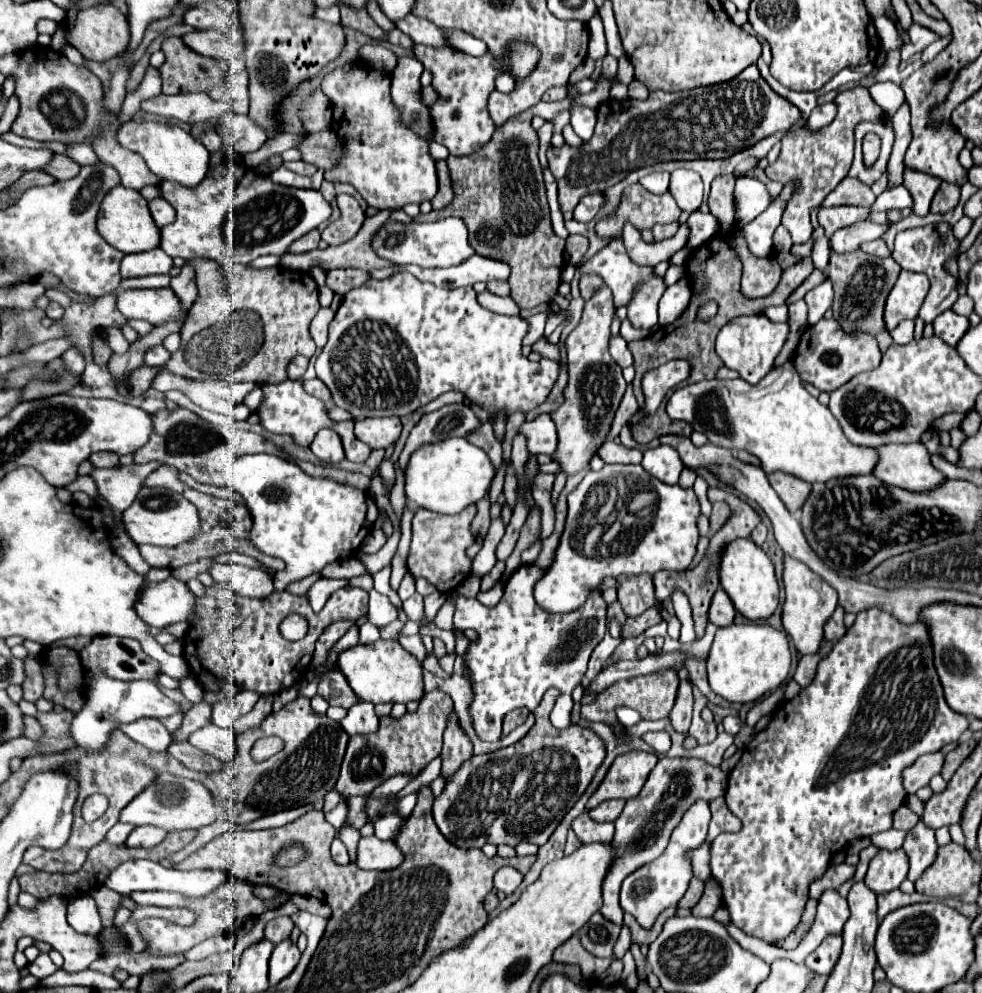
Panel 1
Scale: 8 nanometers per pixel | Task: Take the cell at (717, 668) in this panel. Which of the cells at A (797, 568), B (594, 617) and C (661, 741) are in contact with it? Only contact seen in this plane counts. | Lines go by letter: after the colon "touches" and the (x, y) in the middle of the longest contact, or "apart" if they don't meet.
A: touches (786, 634)
B: apart
C: apart

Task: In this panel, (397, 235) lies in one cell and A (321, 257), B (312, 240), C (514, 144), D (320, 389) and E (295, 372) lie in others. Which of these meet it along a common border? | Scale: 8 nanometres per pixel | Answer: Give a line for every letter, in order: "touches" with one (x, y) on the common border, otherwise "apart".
A: touches (375, 251)
B: apart
C: touches (456, 217)
D: apart
E: apart

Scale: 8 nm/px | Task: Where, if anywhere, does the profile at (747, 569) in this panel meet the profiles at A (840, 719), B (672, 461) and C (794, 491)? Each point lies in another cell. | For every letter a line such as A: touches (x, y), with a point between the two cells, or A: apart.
A: apart
B: apart
C: apart

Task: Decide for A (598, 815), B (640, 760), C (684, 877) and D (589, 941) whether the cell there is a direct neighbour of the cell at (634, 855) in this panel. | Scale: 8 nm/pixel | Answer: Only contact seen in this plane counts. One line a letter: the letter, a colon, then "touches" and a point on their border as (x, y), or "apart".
A: touches (621, 812)
B: touches (645, 781)
C: touches (658, 856)
D: touches (608, 920)

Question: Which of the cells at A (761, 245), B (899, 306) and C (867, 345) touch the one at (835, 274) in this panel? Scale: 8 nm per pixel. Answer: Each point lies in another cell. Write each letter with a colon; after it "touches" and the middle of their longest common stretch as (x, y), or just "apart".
A: apart
B: touches (886, 300)
C: touches (859, 332)

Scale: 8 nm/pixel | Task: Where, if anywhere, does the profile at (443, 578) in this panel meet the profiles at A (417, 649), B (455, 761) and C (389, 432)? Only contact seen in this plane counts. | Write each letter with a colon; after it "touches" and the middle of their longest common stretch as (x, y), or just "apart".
A: apart
B: apart
C: apart

